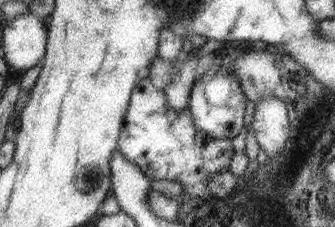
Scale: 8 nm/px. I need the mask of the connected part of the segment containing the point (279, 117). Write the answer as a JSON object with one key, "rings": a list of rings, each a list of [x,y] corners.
{"rings":[[[272,95],[255,102],[251,128],[258,144],[270,158],[280,151],[290,136],[288,113],[286,101]]]}

